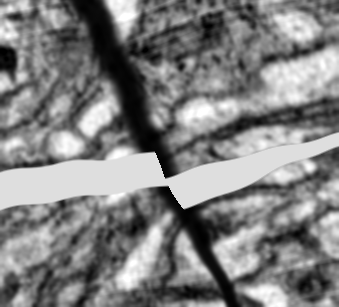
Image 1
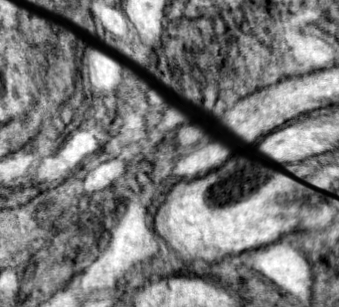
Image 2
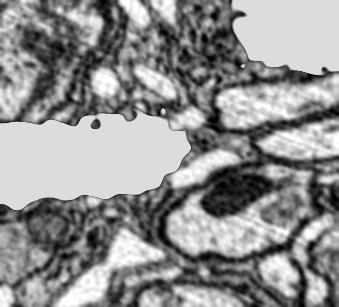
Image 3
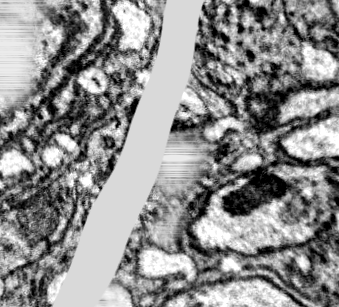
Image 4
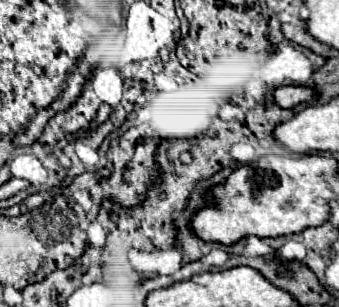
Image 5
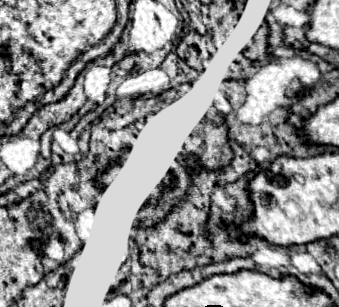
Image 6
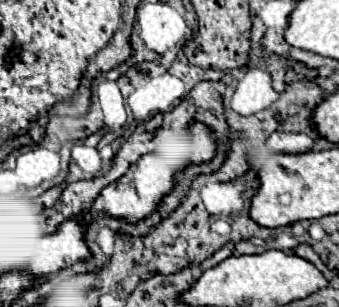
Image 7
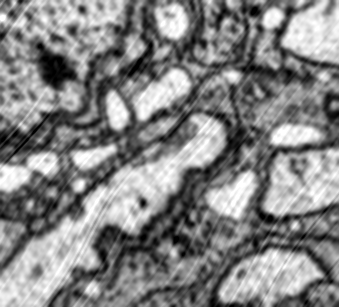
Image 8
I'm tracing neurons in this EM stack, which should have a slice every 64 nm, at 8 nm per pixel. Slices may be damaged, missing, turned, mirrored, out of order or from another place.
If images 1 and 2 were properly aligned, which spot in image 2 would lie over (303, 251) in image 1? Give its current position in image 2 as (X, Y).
(329, 218)

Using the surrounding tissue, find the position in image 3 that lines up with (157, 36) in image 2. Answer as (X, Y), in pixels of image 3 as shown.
(171, 26)

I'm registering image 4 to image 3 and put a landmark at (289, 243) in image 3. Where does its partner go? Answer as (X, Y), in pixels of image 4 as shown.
(306, 246)

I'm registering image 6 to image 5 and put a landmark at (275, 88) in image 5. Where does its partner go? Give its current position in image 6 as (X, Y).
(287, 88)

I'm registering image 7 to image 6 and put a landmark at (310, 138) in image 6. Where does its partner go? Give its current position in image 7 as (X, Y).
(300, 138)

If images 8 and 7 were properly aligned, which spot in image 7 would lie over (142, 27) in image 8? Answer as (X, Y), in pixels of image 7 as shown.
(139, 28)

